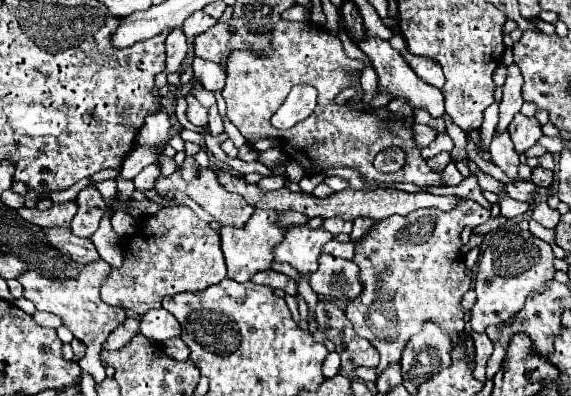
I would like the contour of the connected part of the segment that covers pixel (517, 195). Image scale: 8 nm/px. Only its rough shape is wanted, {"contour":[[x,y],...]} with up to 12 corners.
{"contour":[[530,181],[506,185],[516,201],[528,201],[536,187]]}

